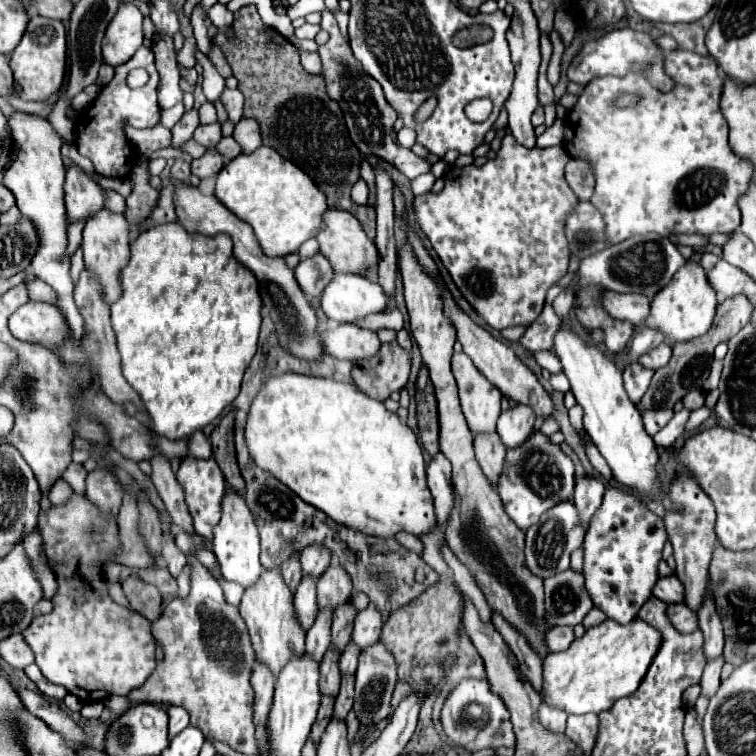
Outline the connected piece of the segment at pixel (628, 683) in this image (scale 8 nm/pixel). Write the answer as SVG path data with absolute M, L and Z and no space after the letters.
M606 620L586 630L586 634L574 640L568 650L546 656L542 662L542 700L566 714L600 714L612 708L616 700L636 692L658 646L660 634L642 620L634 620L626 626Z

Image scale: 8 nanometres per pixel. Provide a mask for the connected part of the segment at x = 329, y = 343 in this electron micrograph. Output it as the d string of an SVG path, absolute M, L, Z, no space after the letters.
M338 324L322 334L324 352L340 360L360 360L374 356L380 348L376 332L360 328L356 324Z

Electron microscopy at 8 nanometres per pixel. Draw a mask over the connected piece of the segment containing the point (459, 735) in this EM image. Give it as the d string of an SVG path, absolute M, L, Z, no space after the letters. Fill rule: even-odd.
M464 678L446 698L442 708L442 728L450 742L464 748L466 752L476 752L482 748L516 748L516 736L510 728L510 716L504 708L504 702L498 696L492 696L488 692L486 680L476 678ZM474 714L474 720L472 720Z

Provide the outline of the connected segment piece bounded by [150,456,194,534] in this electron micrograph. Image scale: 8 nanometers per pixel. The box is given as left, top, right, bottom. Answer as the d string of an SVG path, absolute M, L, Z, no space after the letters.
M156 456L156 460L152 460L150 464L152 464L152 482L170 514L170 522L176 528L184 530L186 534L194 534L192 516L184 502L184 490L176 482L174 472L170 470L170 462L164 460L164 456Z

